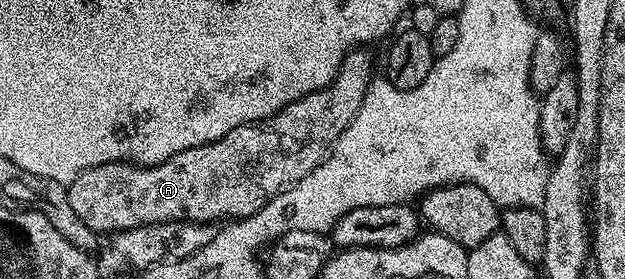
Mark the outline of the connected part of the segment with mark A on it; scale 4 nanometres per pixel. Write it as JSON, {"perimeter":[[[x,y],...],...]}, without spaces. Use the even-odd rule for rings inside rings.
{"perimeter":[[[366,48],[351,50],[349,56],[342,61],[340,72],[323,90],[317,90],[288,104],[262,122],[249,122],[240,128],[232,128],[232,132],[228,132],[228,136],[220,140],[188,148],[155,166],[135,166],[132,162],[105,162],[92,167],[91,170],[85,170],[68,186],[73,210],[82,214],[85,206],[94,206],[98,214],[130,214],[129,221],[134,224],[179,220],[218,224],[223,220],[247,218],[260,212],[264,204],[280,196],[280,192],[288,192],[292,184],[300,184],[300,180],[304,180],[304,176],[308,176],[312,168],[319,166],[329,155],[334,141],[342,135],[344,128],[352,124],[376,74],[374,58],[368,51]]]}

